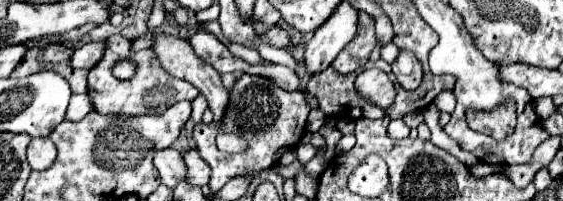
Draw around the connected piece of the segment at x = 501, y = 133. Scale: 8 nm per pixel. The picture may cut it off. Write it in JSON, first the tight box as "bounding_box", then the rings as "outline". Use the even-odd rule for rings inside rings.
{"bounding_box":[467,102,515,138],"outline":[[[507,102],[501,108],[495,108],[491,112],[467,112],[467,122],[473,130],[485,132],[493,138],[505,138],[515,128],[515,108],[511,102]]]}

